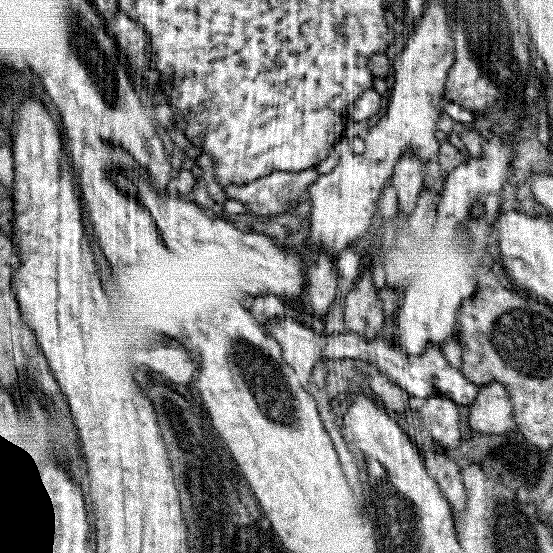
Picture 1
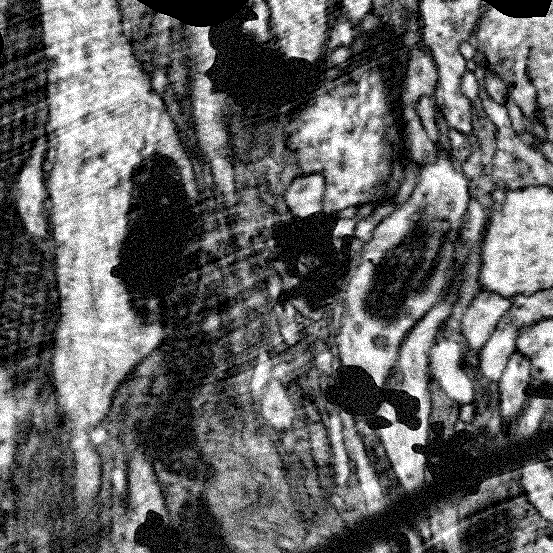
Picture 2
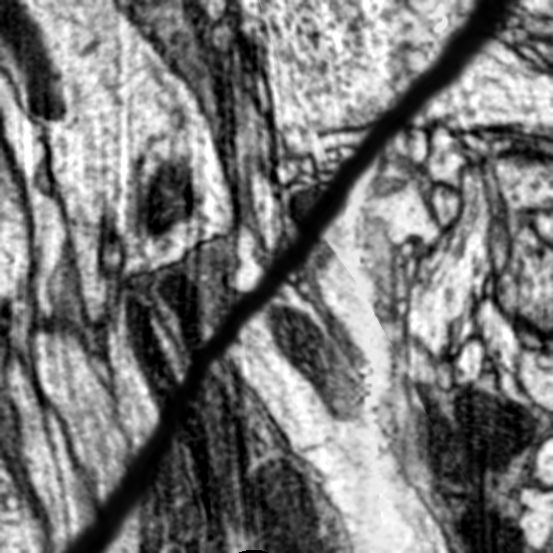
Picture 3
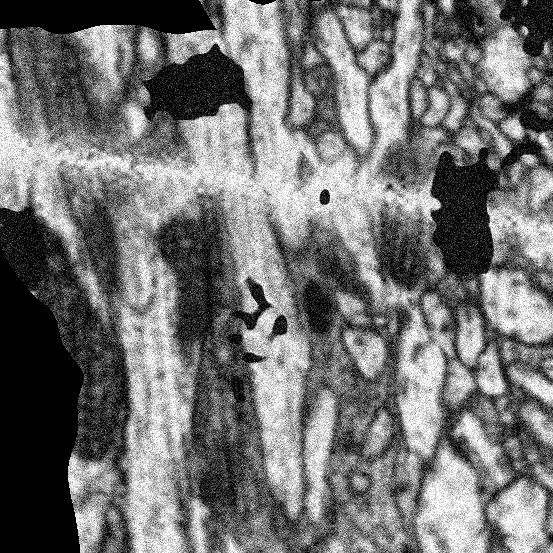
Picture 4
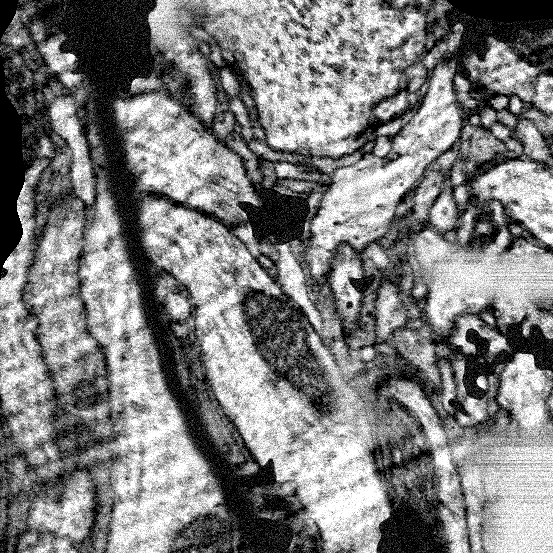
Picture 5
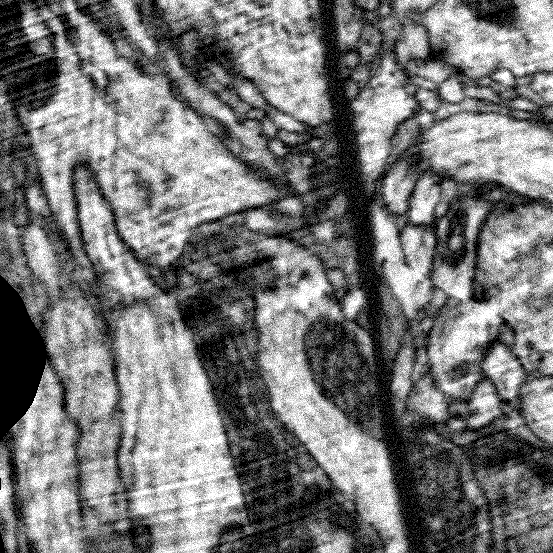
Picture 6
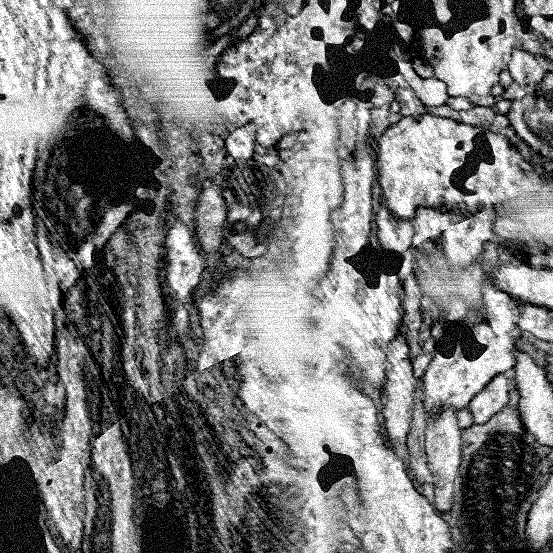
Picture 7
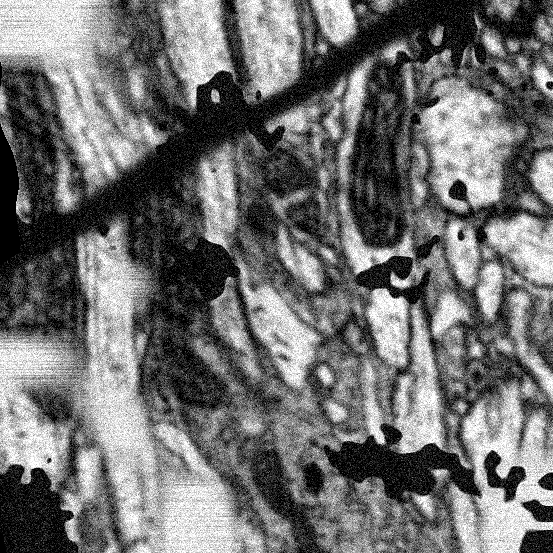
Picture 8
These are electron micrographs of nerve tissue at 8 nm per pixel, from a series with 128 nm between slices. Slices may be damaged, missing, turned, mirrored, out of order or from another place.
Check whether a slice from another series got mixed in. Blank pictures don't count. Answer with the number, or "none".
none

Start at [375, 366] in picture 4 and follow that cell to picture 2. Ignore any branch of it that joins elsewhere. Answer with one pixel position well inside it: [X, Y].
[291, 331]

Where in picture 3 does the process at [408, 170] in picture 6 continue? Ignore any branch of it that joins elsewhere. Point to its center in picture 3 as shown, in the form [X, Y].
[412, 145]

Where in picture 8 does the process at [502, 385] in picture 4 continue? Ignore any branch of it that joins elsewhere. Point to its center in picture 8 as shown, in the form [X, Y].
[488, 295]

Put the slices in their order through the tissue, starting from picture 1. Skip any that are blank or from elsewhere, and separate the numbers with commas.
1, 5, 6, 3, 7, 2, 8, 4

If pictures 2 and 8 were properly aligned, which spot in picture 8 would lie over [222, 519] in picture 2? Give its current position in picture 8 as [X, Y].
[281, 446]

